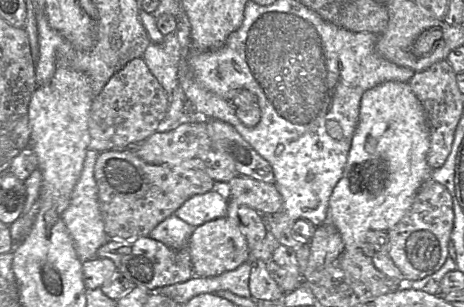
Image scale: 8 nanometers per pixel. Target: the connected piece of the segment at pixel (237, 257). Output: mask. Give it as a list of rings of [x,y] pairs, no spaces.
[[[227,216],[206,222],[195,228],[189,240],[189,254],[198,277],[214,277],[235,270],[250,259],[247,240],[240,229]]]

